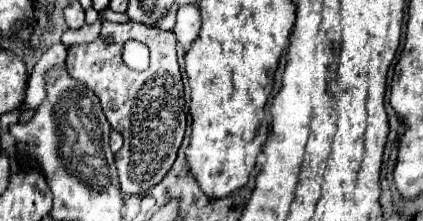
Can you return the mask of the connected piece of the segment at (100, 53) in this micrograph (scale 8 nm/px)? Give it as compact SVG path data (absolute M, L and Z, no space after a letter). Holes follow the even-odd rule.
M128 20L126 24L104 22L98 40L84 46L68 48L66 68L74 80L82 82L88 90L92 90L98 96L110 126L124 136L124 146L116 152L116 168L122 194L146 194L172 168L186 130L186 100L176 60L174 32L146 28L132 20ZM108 40L112 42L108 44ZM128 40L138 40L150 48L148 70L136 72L124 64L122 48Z

